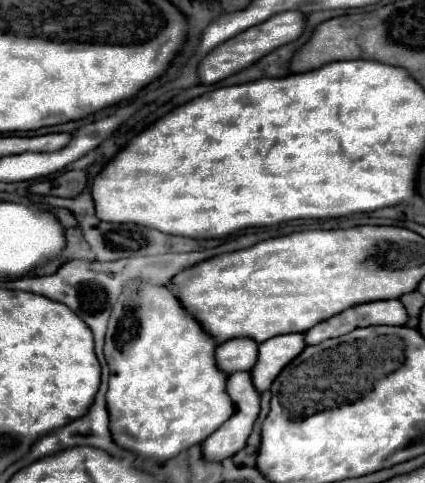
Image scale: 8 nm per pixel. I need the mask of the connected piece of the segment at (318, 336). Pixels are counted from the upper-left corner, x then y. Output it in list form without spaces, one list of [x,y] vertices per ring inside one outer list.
[[[398,299],[362,303],[358,307],[348,307],[346,311],[334,315],[332,319],[318,323],[318,327],[312,327],[310,331],[304,333],[304,341],[306,341],[306,345],[318,345],[326,339],[342,337],[358,327],[404,325],[406,319],[408,319],[406,309]]]

